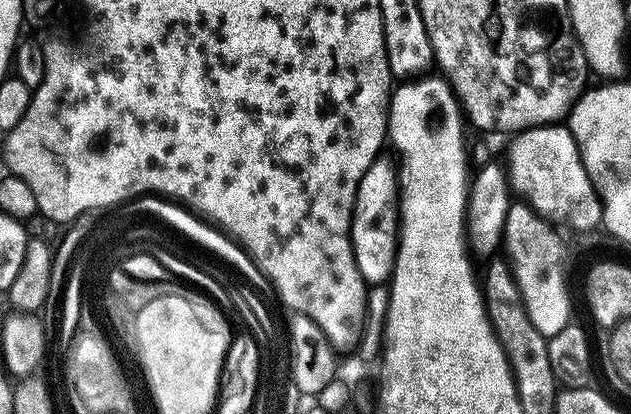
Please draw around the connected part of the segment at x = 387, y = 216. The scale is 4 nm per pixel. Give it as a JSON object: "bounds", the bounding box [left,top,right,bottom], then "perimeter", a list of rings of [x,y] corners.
{"bounds":[351,154,400,285],"perimeter":[[[381,154],[373,166],[365,170],[365,178],[361,178],[351,215],[351,245],[357,268],[368,285],[386,285],[395,272],[395,256],[399,252],[400,197],[396,161],[394,164],[387,154]]]}

